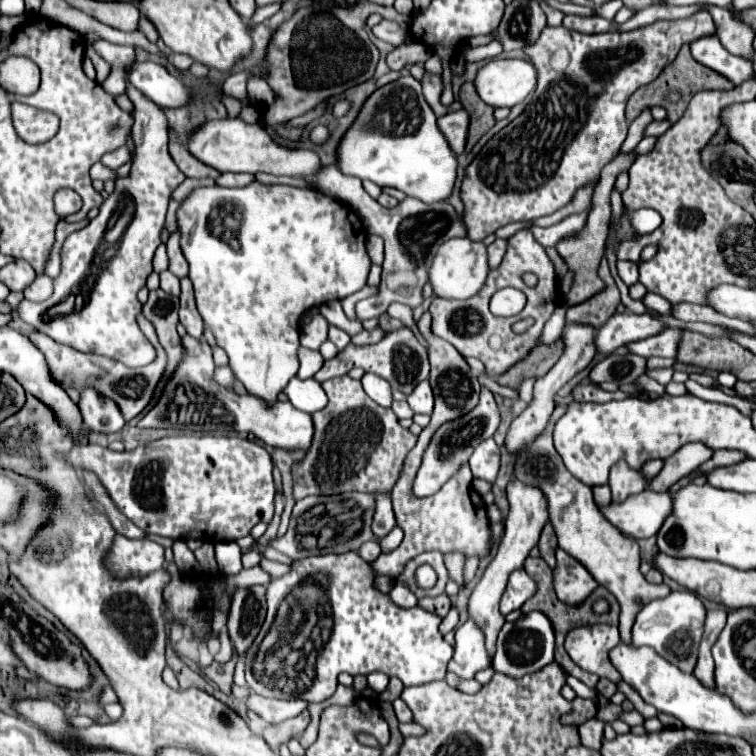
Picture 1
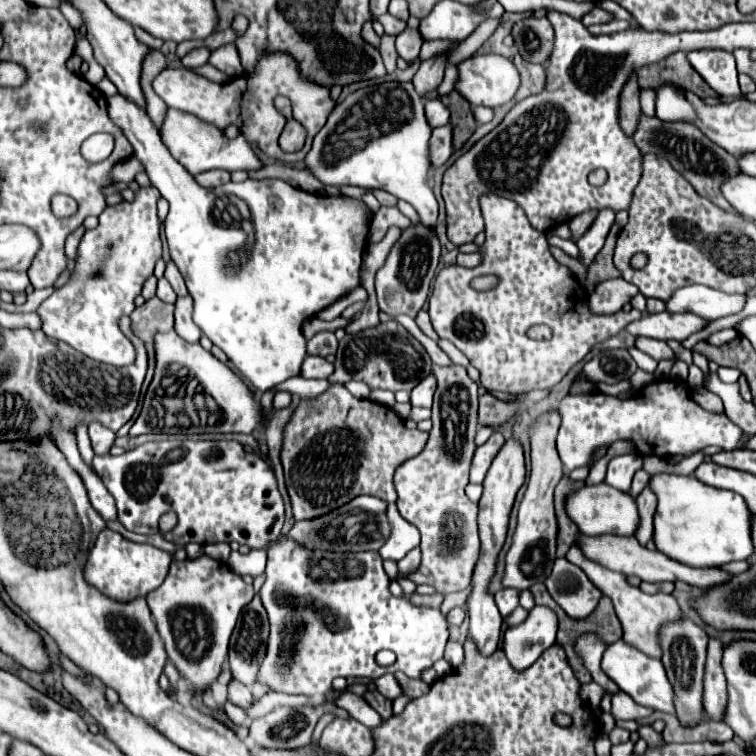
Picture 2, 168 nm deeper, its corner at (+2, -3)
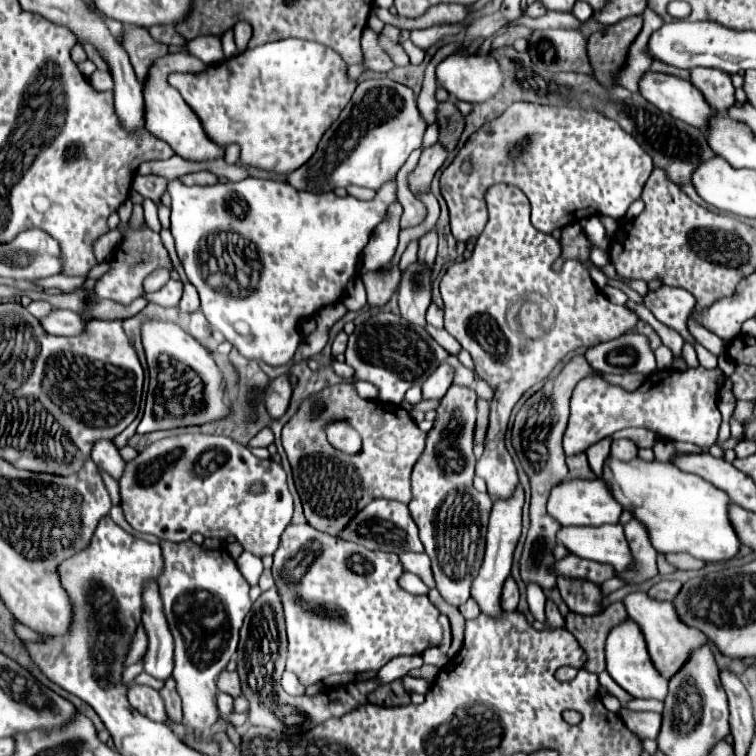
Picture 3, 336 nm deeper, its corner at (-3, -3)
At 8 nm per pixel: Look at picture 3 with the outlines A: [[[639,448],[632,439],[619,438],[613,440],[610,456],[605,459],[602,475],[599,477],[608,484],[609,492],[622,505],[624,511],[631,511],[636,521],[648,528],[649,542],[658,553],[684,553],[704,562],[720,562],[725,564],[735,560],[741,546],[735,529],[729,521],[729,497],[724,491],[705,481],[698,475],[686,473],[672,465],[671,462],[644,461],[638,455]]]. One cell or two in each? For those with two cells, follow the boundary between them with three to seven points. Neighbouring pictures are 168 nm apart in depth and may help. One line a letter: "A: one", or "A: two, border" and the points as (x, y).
A: two, border (610, 456), (621, 461), (630, 461), (637, 457)

